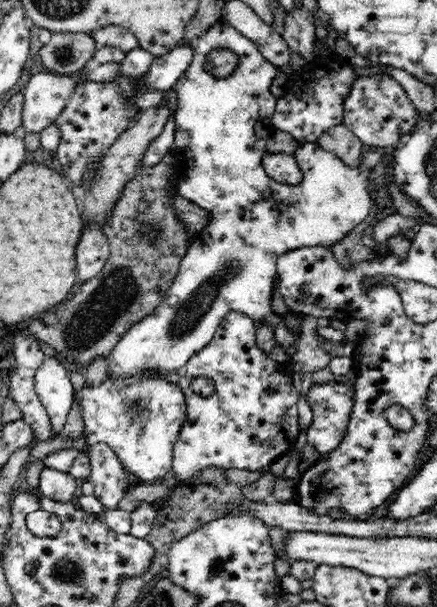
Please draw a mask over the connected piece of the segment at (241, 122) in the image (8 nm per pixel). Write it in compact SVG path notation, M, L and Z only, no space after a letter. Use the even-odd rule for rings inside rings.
M223 20L212 24L192 44L194 59L173 87L177 97L173 143L176 168L173 176L177 192L210 212L210 221L206 228L193 237L194 243L180 263L163 305L144 316L138 324L132 325L114 346L108 356L106 369L106 375L114 378L160 374L176 380L188 360L212 341L228 313L239 312L257 322L272 313L279 256L294 249L316 245L331 251L332 245L342 241L369 216L373 205L368 187L372 172L346 165L335 153L322 149L317 142L302 143L302 147L294 151L293 156L302 170L302 181L298 185L286 185L272 179L262 165L262 157L273 130L271 115L277 97L270 93L270 85L274 83L279 68L260 53L251 39ZM216 49L227 49L239 57L238 65L230 75L216 77L206 70L205 62Z

